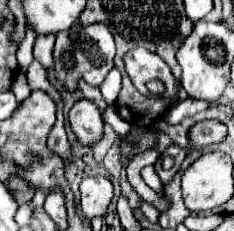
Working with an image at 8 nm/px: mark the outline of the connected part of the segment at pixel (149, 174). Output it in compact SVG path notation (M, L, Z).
M154 166L144 168L144 170L142 170L142 178L144 178L144 182L146 182L152 190L156 190L156 192L162 192L162 190L164 190L164 184L162 184L162 180L158 178Z

